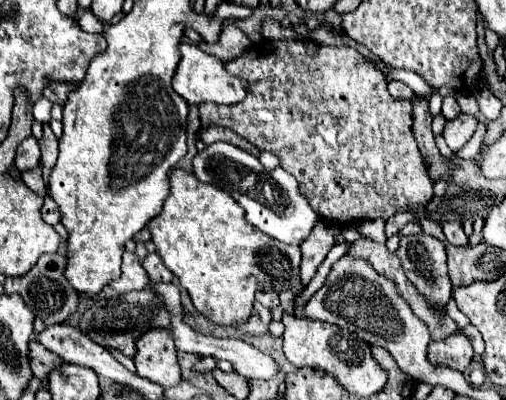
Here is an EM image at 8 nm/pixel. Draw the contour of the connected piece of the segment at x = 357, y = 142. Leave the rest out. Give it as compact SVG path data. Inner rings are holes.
M263 39L255 45L249 47L249 51L245 51L245 55L229 61L225 65L225 69L247 81L247 97L241 103L235 105L199 105L199 121L201 121L201 129L211 127L211 125L219 125L219 127L227 127L233 129L237 135L245 137L249 143L253 143L259 151L269 151L279 159L279 165L289 171L299 183L301 183L301 191L305 191L305 197L309 199L311 207L321 215L321 219L331 221L331 223L339 223L339 225L353 225L353 223L361 223L361 221L373 221L373 219L389 219L391 215L399 213L399 211L407 211L411 205L423 205L433 197L433 183L427 175L425 163L421 159L421 153L417 149L415 137L411 133L411 101L407 99L395 99L389 95L387 91L387 75L383 71L379 71L363 53L359 53L353 47L341 45L341 47L325 47L319 45L315 41L271 41L271 39ZM295 53L309 53L313 55L313 65L299 65L293 61Z

